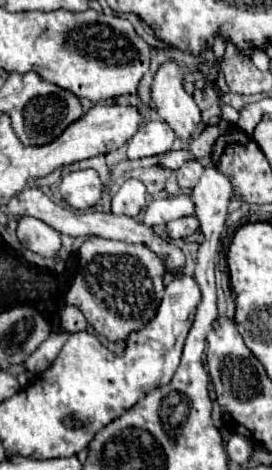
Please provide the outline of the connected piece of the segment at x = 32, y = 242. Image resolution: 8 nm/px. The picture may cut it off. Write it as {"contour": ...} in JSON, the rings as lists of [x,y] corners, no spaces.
{"contour":[[[32,216],[20,218],[16,232],[18,232],[18,240],[22,242],[22,246],[30,248],[32,252],[44,258],[54,258],[62,246],[60,234],[48,224],[44,224],[42,220],[32,218]]]}

